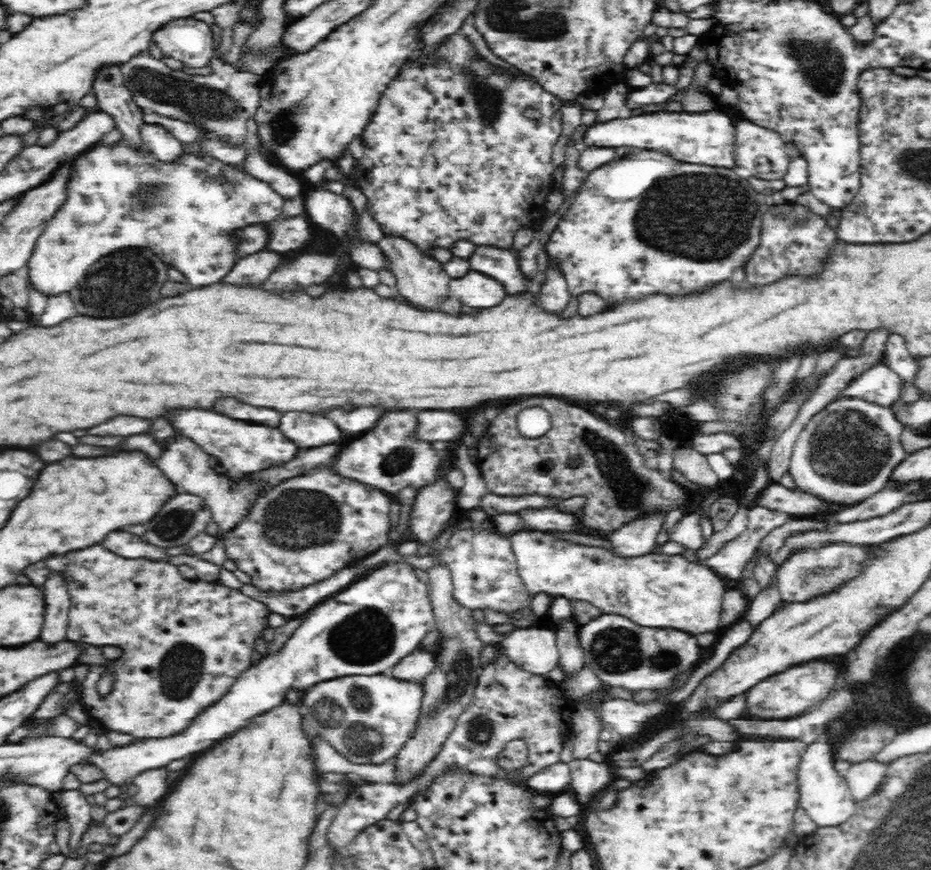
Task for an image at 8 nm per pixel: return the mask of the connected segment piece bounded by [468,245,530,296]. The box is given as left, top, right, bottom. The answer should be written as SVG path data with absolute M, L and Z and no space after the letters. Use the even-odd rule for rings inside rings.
M477 245L476 252L468 259L474 270L486 272L498 280L508 296L520 296L529 292L530 280L520 269L518 257L511 249Z

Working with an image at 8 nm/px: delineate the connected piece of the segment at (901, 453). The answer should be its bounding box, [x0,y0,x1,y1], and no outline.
[787,398,908,508]

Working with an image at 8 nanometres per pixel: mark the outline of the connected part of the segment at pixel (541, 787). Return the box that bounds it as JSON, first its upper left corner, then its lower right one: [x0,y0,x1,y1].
[527,761,572,794]

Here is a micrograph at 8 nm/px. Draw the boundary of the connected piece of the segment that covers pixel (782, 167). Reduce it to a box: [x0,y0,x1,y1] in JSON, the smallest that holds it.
[734,120,791,180]

